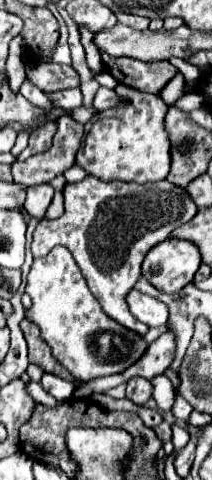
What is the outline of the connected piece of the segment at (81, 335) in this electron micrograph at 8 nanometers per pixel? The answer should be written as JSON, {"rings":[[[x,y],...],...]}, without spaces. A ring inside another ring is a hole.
{"rings":[[[53,247],[47,257],[35,259],[33,267],[27,277],[25,293],[33,299],[33,307],[27,309],[25,317],[41,327],[41,335],[47,341],[47,345],[53,351],[53,357],[77,379],[77,381],[91,381],[103,375],[115,375],[125,371],[129,365],[141,359],[141,355],[147,351],[149,343],[145,337],[135,335],[133,331],[127,331],[125,327],[119,327],[101,307],[95,295],[91,295],[87,281],[83,279],[79,265],[75,263],[73,255],[65,247]],[[99,333],[117,333],[123,339],[131,343],[131,351],[123,361],[105,361],[99,359],[93,345],[95,335]]]}

